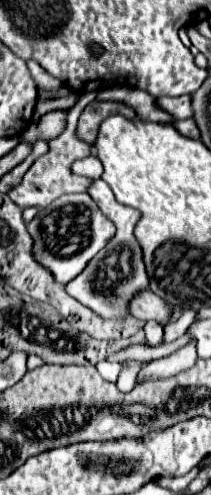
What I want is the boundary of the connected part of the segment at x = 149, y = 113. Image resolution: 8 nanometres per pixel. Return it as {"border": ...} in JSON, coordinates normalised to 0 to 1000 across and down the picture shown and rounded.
{"border":[[[531,174],[531,178],[474,182],[464,186],[464,202],[569,202],[569,206],[607,206],[673,242],[806,246],[806,251],[834,246],[834,238],[815,230],[777,226],[768,218],[749,218],[739,198],[711,194],[682,182],[645,182],[645,178],[607,178],[607,174]]]}

